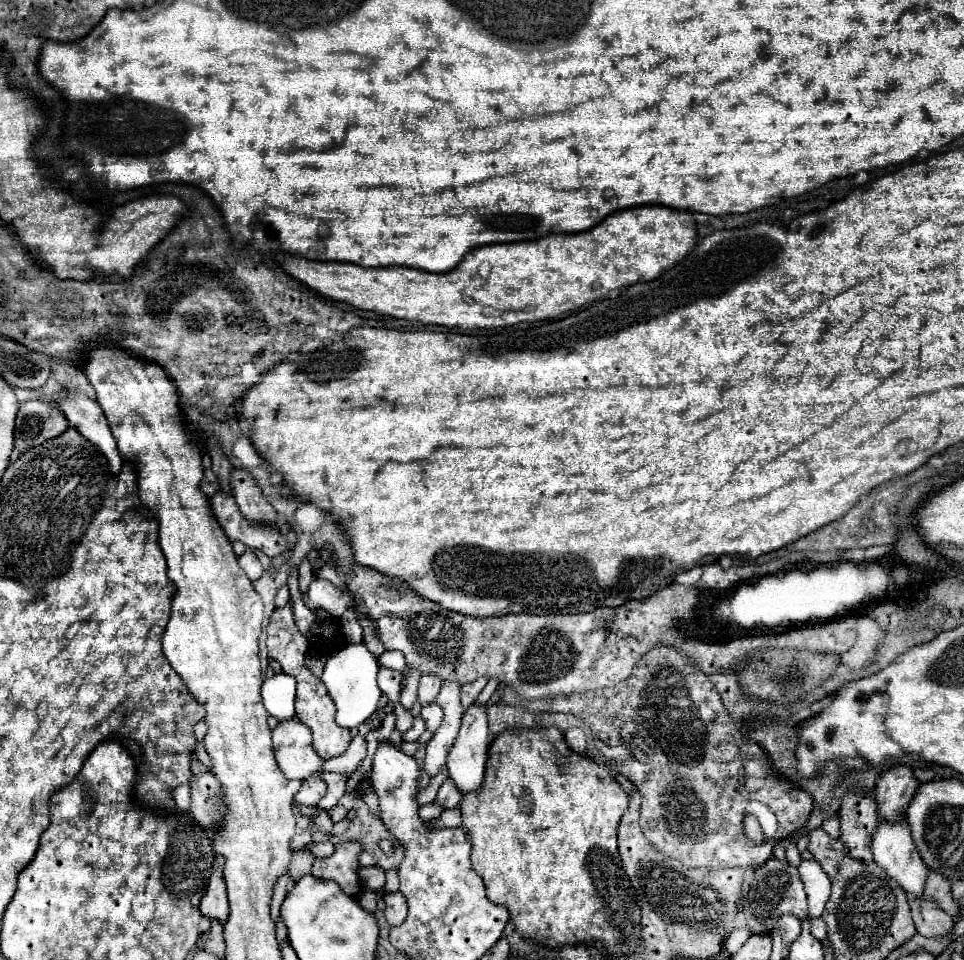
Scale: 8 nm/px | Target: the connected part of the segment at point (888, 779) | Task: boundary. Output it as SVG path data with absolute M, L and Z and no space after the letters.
M896 765L884 771L878 777L874 789L880 819L886 819L890 823L904 821L904 809L910 805L918 787L920 783L916 781L912 769L906 765Z

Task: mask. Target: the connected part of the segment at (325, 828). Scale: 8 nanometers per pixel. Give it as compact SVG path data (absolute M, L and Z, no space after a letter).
M320 811L318 817L314 817L314 823L316 823L316 829L318 829L318 831L332 835L332 827L334 827L334 823L332 823L332 819L328 817L326 811Z

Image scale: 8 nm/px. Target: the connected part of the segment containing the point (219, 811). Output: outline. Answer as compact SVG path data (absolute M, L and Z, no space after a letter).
M212 773L204 775L192 775L190 779L192 785L192 805L190 805L190 815L194 817L196 823L202 827L218 827L220 821L226 815L226 805L222 801L222 785Z

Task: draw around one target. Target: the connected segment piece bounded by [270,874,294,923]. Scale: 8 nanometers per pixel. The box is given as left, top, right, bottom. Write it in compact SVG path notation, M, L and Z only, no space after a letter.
M288 874L283 875L276 882L270 906L271 918L275 923L278 921L280 915L280 907L284 900L285 894L293 887L293 885L294 881L290 880Z

